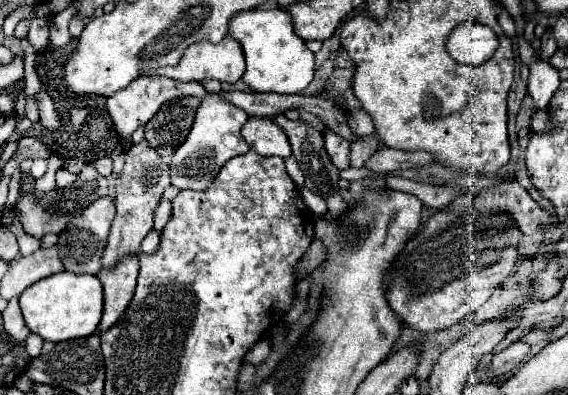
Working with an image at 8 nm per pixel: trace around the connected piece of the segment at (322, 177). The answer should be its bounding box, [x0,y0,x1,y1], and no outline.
[274,114,352,220]

